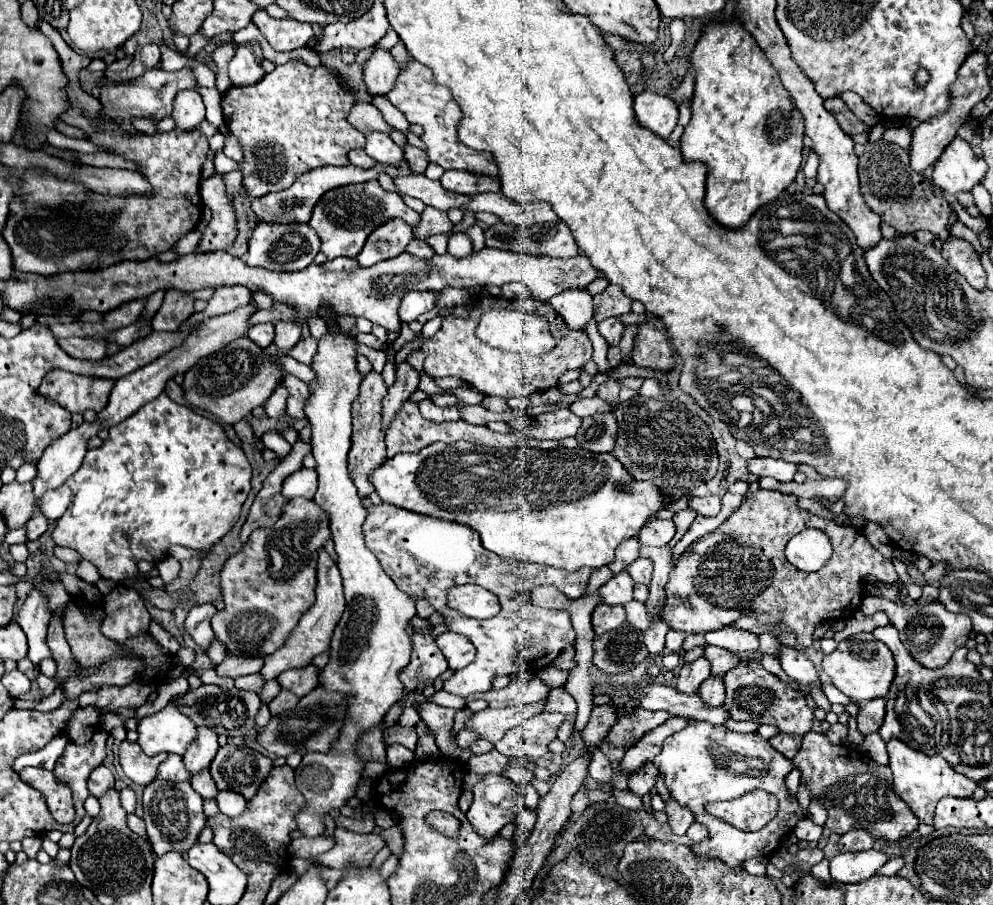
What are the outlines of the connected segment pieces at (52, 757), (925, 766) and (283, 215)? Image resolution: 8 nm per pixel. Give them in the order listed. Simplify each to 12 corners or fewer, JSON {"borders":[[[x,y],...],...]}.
{"borders":[[[57,734],[45,748],[13,760],[15,772],[25,766],[53,770],[67,746],[65,734]],[[889,740],[895,792],[921,822],[945,796],[973,798],[977,782],[941,756]],[[375,164],[323,166],[303,172],[293,186],[255,198],[259,222],[305,224],[317,200],[331,188],[359,184],[387,172],[411,174]]]}

